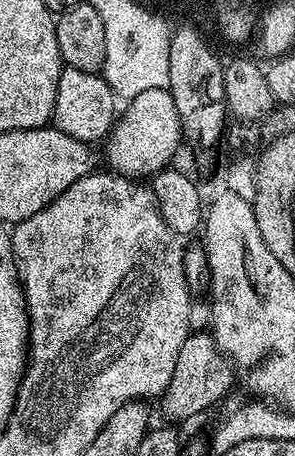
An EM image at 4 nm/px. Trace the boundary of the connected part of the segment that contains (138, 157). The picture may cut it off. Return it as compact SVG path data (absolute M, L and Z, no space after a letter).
M164 88L142 91L129 100L106 138L107 145L107 168L121 177L148 179L160 170L169 168L173 164L172 156L182 146L178 107L174 107L172 90Z

